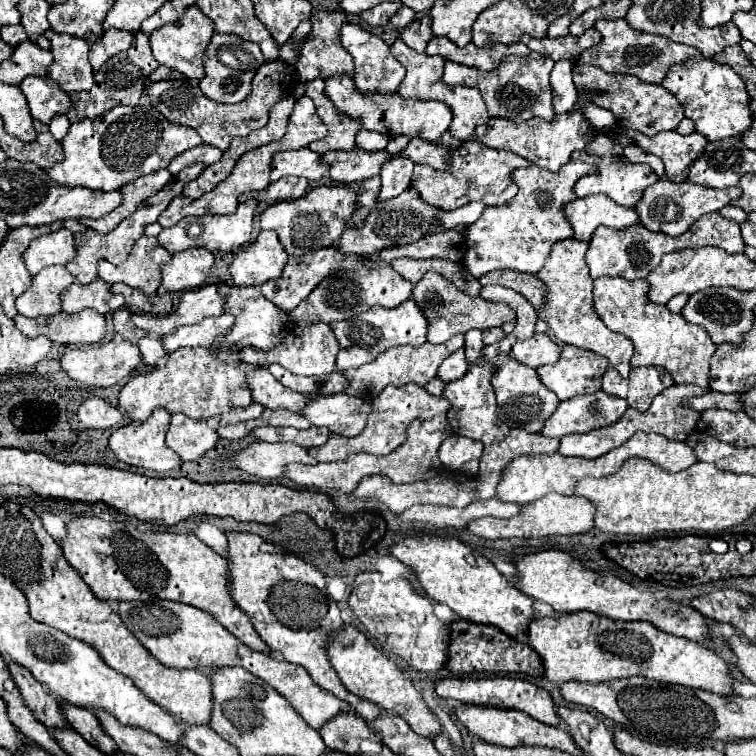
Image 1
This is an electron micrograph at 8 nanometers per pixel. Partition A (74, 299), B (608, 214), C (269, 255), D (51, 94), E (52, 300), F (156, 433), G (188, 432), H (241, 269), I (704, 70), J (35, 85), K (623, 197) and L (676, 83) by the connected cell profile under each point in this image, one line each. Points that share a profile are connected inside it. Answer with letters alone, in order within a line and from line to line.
A
B
C H
D J
E
F
G
I L
K

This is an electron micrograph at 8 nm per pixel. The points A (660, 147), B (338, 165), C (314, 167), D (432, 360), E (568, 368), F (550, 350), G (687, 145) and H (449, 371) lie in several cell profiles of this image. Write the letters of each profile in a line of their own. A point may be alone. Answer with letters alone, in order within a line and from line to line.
A G
B
C
D
E
F
H

